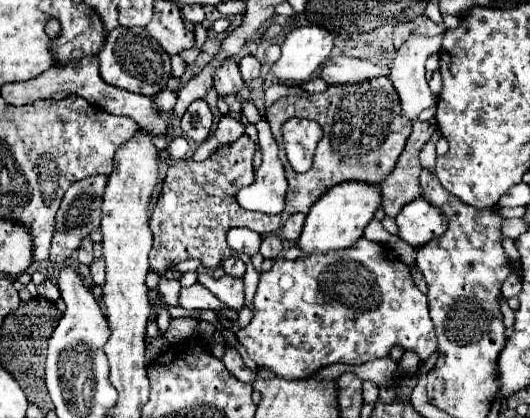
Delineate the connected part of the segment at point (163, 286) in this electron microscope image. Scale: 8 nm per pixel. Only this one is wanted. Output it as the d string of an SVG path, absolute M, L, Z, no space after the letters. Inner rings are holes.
M161 278L157 290L159 290L159 294L167 300L169 306L179 306L179 292L181 292L181 282L179 282L179 280Z

